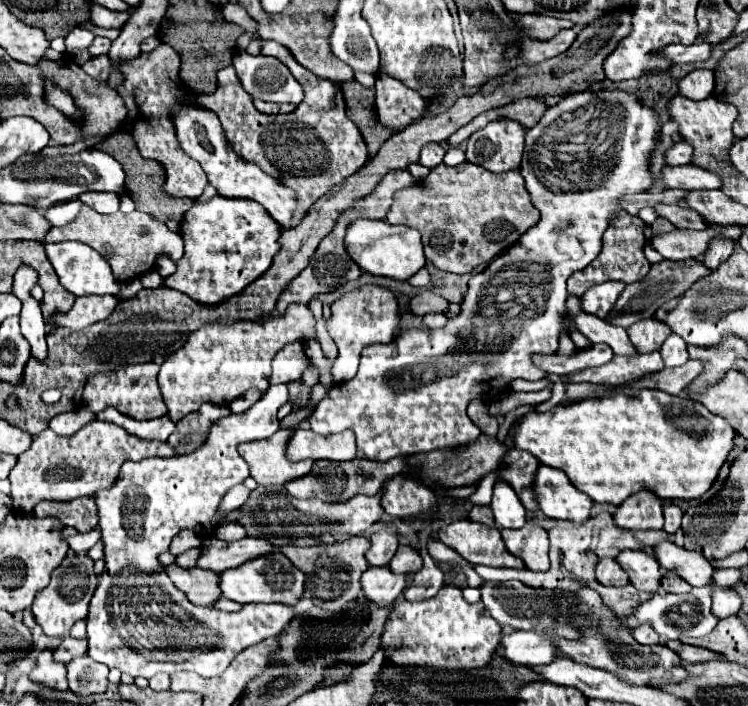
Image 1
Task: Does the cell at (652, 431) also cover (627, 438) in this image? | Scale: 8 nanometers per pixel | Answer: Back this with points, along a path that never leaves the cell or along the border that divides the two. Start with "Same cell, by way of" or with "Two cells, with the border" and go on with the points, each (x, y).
Same cell, by way of (641, 438)

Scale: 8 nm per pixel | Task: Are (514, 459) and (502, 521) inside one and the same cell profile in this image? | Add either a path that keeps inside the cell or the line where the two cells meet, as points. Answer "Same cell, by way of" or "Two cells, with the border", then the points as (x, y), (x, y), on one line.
Two cells, with the border (496, 480), (509, 484), (527, 511)

